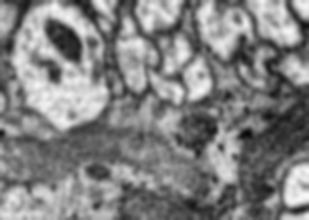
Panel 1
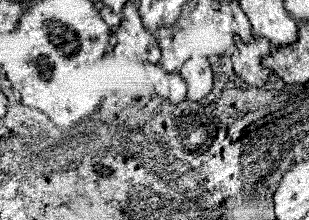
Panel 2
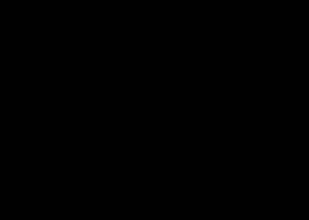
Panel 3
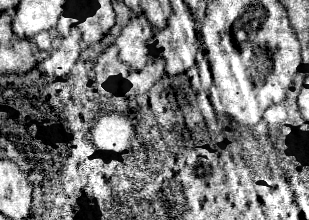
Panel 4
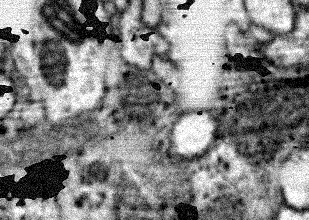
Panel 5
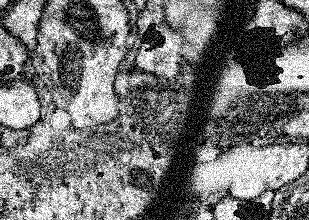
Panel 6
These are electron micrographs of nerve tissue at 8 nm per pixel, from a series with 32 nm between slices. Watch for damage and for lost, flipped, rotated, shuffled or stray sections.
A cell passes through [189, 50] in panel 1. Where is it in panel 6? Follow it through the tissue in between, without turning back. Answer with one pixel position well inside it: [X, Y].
[202, 34]

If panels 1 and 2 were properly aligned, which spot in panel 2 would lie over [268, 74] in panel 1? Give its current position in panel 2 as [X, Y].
[263, 72]

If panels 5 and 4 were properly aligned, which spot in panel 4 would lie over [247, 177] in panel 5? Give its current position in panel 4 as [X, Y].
[63, 180]

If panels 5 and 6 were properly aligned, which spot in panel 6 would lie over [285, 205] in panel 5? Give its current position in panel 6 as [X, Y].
[231, 198]

